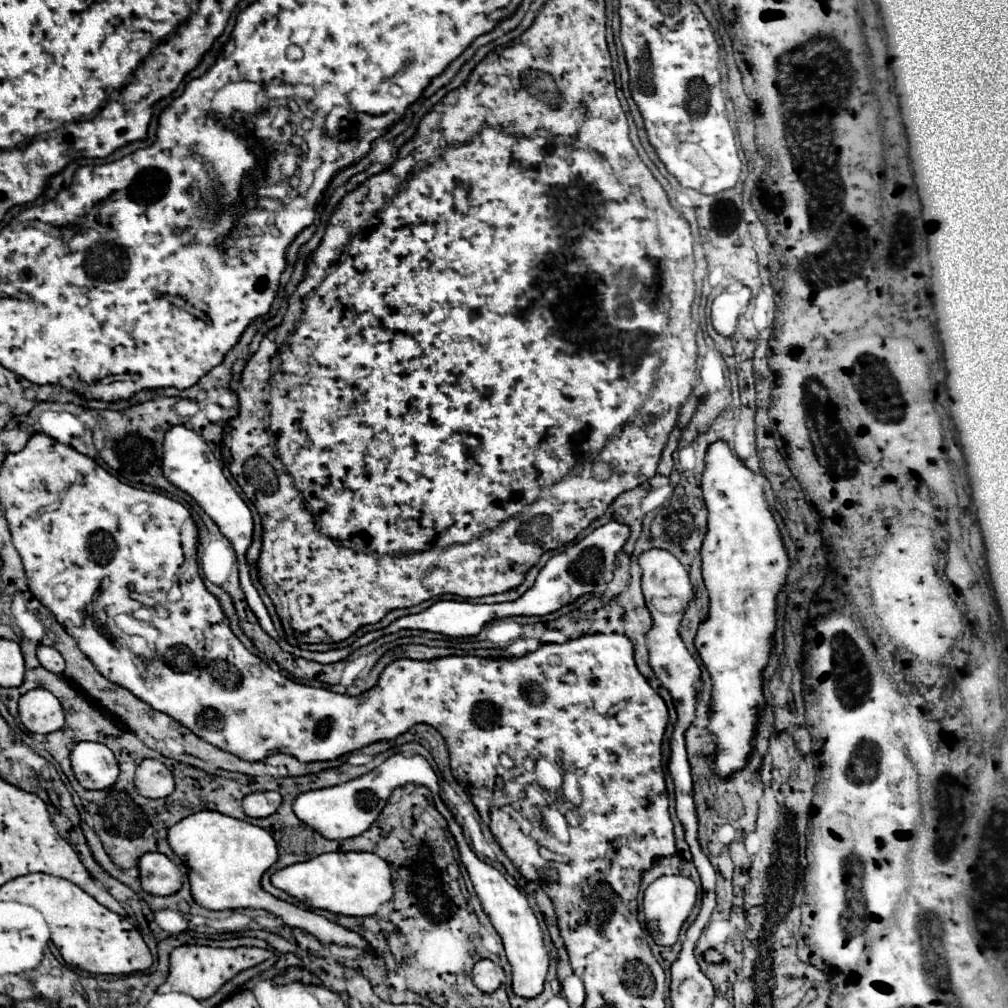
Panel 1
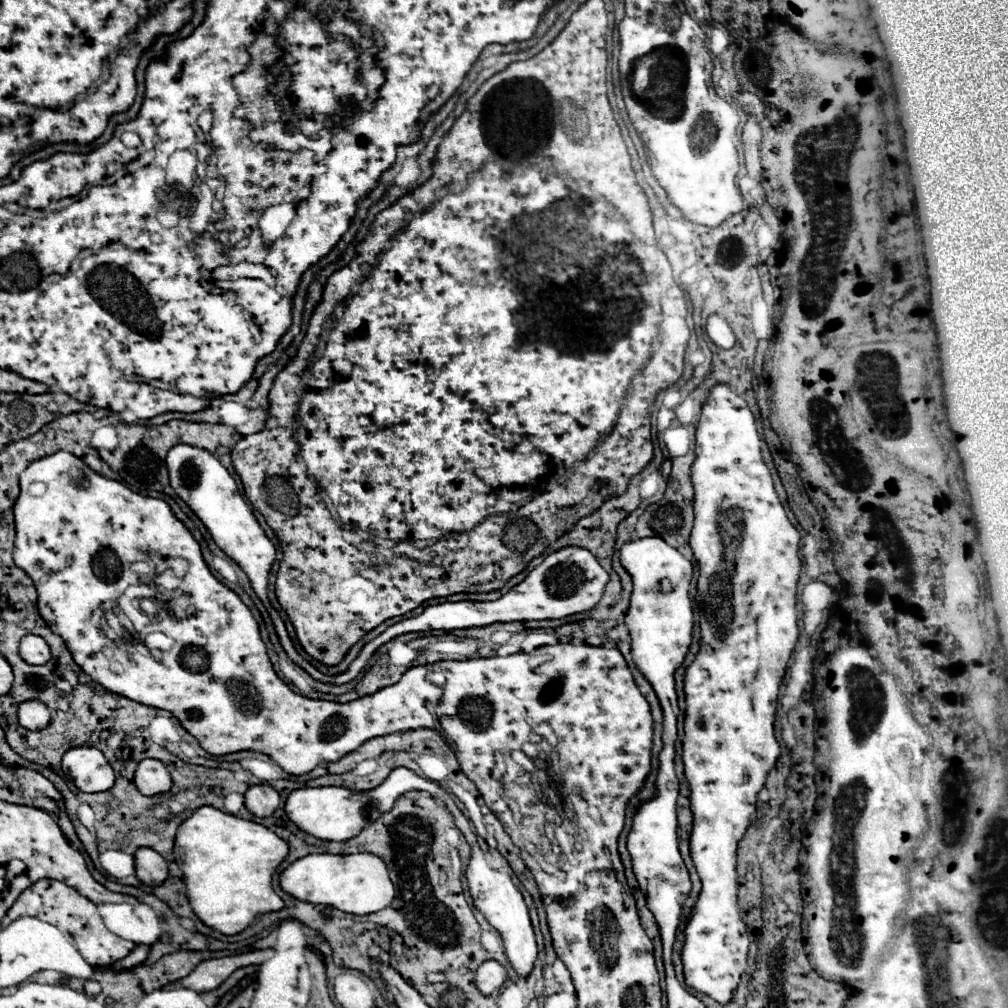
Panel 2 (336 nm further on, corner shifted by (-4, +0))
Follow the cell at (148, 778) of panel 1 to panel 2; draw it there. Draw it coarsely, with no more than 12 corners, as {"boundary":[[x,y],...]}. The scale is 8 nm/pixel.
{"boundary":[[142,760],[134,784],[144,796],[172,788],[160,760]]}

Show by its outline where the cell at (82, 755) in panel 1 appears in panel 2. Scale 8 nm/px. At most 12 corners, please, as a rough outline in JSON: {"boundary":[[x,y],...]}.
{"boundary":[[70,748],[62,770],[82,792],[104,792],[114,770],[98,748]]}

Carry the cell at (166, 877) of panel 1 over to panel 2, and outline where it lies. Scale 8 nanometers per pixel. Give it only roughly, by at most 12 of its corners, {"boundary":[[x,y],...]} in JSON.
{"boundary":[[152,848],[134,854],[136,878],[160,886],[168,878],[166,860]]}

